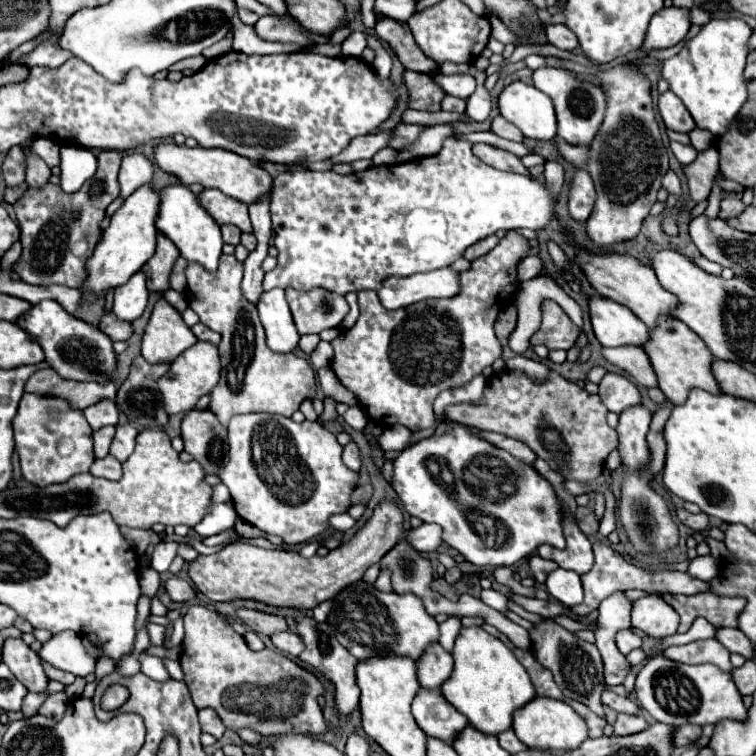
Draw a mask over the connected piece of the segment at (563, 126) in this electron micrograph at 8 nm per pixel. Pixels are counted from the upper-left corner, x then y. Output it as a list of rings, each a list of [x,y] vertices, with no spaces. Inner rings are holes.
[[[541,67],[533,73],[533,85],[551,97],[557,113],[557,135],[565,139],[571,145],[583,145],[587,147],[589,141],[597,135],[597,129],[601,127],[601,121],[605,117],[605,93],[599,89],[599,85],[593,85],[589,81],[577,79],[569,71],[553,69],[553,67]]]

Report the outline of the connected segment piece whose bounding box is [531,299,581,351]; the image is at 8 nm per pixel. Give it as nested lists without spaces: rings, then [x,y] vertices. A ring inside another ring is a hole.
[[[543,301],[541,313],[541,327],[531,337],[531,345],[545,345],[547,349],[569,351],[577,343],[581,329],[567,317],[567,313],[555,301]]]

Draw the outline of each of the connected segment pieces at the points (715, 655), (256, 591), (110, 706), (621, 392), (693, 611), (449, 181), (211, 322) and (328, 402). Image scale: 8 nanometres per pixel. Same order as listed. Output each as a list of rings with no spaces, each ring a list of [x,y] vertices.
[[[705,639],[705,641],[693,641],[681,647],[669,647],[663,653],[667,659],[685,663],[685,665],[701,665],[711,663],[717,665],[721,671],[731,671],[729,663],[729,651],[717,641],[717,639]]]
[[[385,501],[375,511],[365,527],[347,543],[333,549],[327,557],[301,557],[293,551],[269,551],[249,543],[233,543],[215,555],[199,555],[189,565],[189,577],[195,587],[211,601],[259,601],[271,607],[293,607],[311,611],[319,603],[333,599],[345,585],[359,581],[367,567],[379,563],[403,533],[401,509]]]
[[[111,685],[111,687],[105,691],[105,695],[103,695],[101,707],[103,707],[105,711],[117,711],[117,709],[127,701],[127,697],[129,697],[129,693],[127,693],[127,689],[125,689],[123,685]]]
[[[607,373],[599,385],[599,397],[605,403],[605,407],[613,413],[623,413],[625,409],[639,405],[641,403],[641,395],[637,391],[637,387],[625,379],[623,375],[617,373]]]
[[[667,593],[667,603],[679,613],[679,633],[687,633],[697,617],[705,617],[715,629],[737,627],[737,617],[747,605],[745,597],[719,597],[715,593],[699,595],[671,595]]]
[[[449,135],[443,141],[443,149],[433,155],[433,157],[421,157],[415,161],[407,161],[407,163],[395,163],[395,165],[385,165],[385,167],[369,167],[361,173],[351,173],[351,175],[337,175],[335,171],[309,171],[309,169],[299,169],[299,171],[287,171],[281,173],[273,179],[273,193],[271,193],[271,219],[273,219],[273,245],[277,247],[279,255],[277,255],[277,267],[269,273],[265,273],[263,279],[263,289],[287,289],[293,287],[297,291],[311,291],[315,287],[323,287],[329,289],[337,295],[347,295],[347,293],[357,293],[363,289],[381,289],[383,281],[387,277],[409,277],[415,273],[425,273],[425,271],[433,271],[433,269],[443,269],[449,267],[453,261],[457,261],[459,257],[463,257],[465,249],[471,247],[473,243],[497,233],[497,231],[511,231],[511,229],[519,229],[519,227],[527,227],[527,229],[543,229],[551,217],[553,217],[553,207],[555,201],[547,189],[547,185],[535,177],[525,177],[525,175],[517,175],[517,173],[505,173],[499,169],[493,169],[485,163],[481,163],[473,151],[471,151],[473,143],[467,139],[457,139],[453,135]]]
[[[221,255],[219,269],[207,271],[199,263],[187,263],[187,303],[199,315],[201,323],[221,335],[221,379],[211,393],[211,409],[217,419],[227,425],[233,415],[269,411],[291,417],[305,399],[315,395],[315,371],[311,365],[293,355],[277,355],[265,343],[265,333],[257,317],[257,307],[241,297],[243,263],[235,255]]]
[[[326,397],[324,399],[324,412],[318,419],[320,423],[330,422],[336,419],[337,413],[335,411],[335,404],[336,401],[334,401],[332,398]]]

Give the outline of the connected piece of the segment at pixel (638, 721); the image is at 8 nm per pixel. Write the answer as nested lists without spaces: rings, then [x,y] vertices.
[[[617,715],[617,721],[613,725],[613,735],[633,735],[639,731],[645,731],[649,727],[647,719],[643,715]]]

